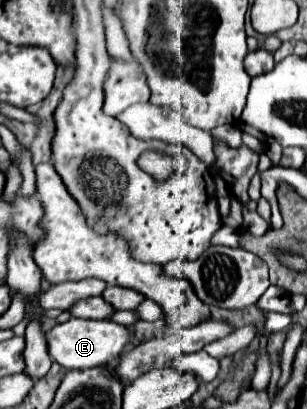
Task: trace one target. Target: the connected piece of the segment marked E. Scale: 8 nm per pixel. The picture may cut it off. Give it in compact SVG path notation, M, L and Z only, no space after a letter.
M72 318L64 324L54 326L46 334L46 338L48 338L48 352L52 360L56 360L60 366L68 370L106 366L114 362L134 340L130 334L130 326L112 320L80 320L80 318Z

